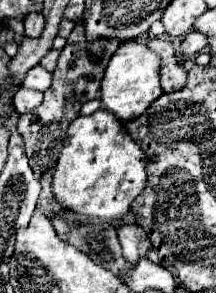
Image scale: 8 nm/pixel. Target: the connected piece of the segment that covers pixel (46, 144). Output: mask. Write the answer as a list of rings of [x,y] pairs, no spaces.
[[[83,20],[75,22],[71,36],[69,36],[65,48],[61,50],[61,54],[69,54],[69,66],[67,66],[65,58],[61,62],[57,62],[57,68],[53,72],[53,82],[51,82],[53,86],[47,88],[45,100],[35,110],[23,114],[19,120],[19,126],[17,126],[23,136],[23,142],[25,142],[29,166],[33,168],[33,174],[37,178],[53,172],[59,152],[63,148],[65,136],[67,136],[67,126],[79,116],[79,110],[85,100],[97,98],[105,66],[107,66],[111,54],[117,50],[117,46],[119,46],[117,38],[87,40],[85,30],[83,30]]]

